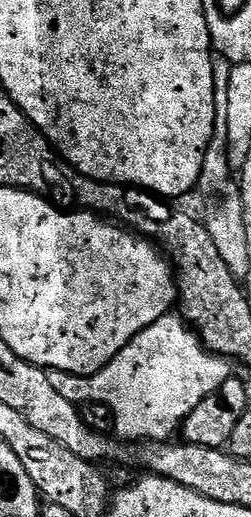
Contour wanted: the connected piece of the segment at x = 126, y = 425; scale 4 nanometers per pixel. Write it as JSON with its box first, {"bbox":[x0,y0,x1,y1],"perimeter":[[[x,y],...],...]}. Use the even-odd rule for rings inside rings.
{"bbox":[49,314,231,442],"perimeter":[[[170,314],[159,318],[151,326],[144,328],[139,335],[133,337],[133,341],[129,343],[112,362],[105,365],[105,367],[95,373],[94,376],[72,376],[70,372],[50,371],[49,377],[51,378],[51,386],[55,386],[55,390],[59,390],[59,394],[63,394],[63,398],[74,402],[96,402],[98,404],[107,405],[111,413],[112,427],[115,429],[115,432],[117,428],[118,434],[116,433],[116,435],[118,437],[124,438],[129,442],[144,442],[147,440],[168,441],[170,437],[172,437],[169,435],[171,435],[172,432],[176,433],[178,429],[180,429],[185,419],[191,414],[191,410],[195,410],[195,406],[199,406],[199,402],[203,402],[211,393],[220,390],[220,388],[225,385],[225,381],[230,379],[231,376],[229,368],[231,368],[230,361],[226,360],[224,356],[213,355],[213,353],[202,344],[200,336],[181,319],[180,315]]]}

